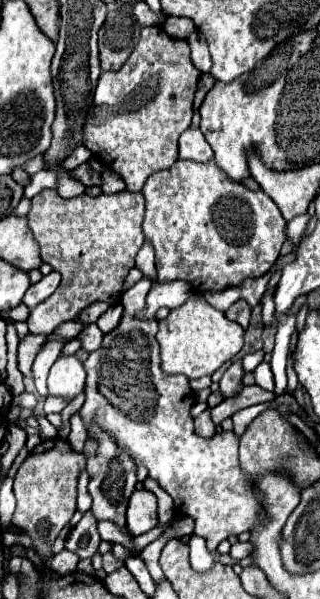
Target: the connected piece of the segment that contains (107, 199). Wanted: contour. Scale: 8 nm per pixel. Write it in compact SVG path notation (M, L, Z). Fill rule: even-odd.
M46 189L32 199L28 225L40 245L40 257L62 275L58 289L30 311L28 327L32 333L50 335L60 323L76 319L80 311L96 301L120 303L124 279L144 243L142 219L144 197L130 191L62 199L56 191Z

